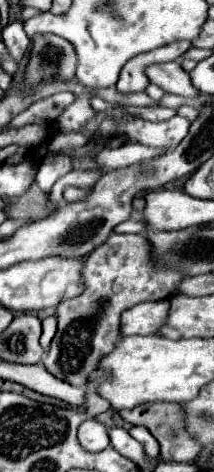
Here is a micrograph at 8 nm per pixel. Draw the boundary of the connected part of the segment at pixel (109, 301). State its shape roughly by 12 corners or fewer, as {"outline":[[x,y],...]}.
{"outline":[[111,234],[57,306],[47,372],[85,386],[121,312],[169,298],[179,272],[143,234]]}

